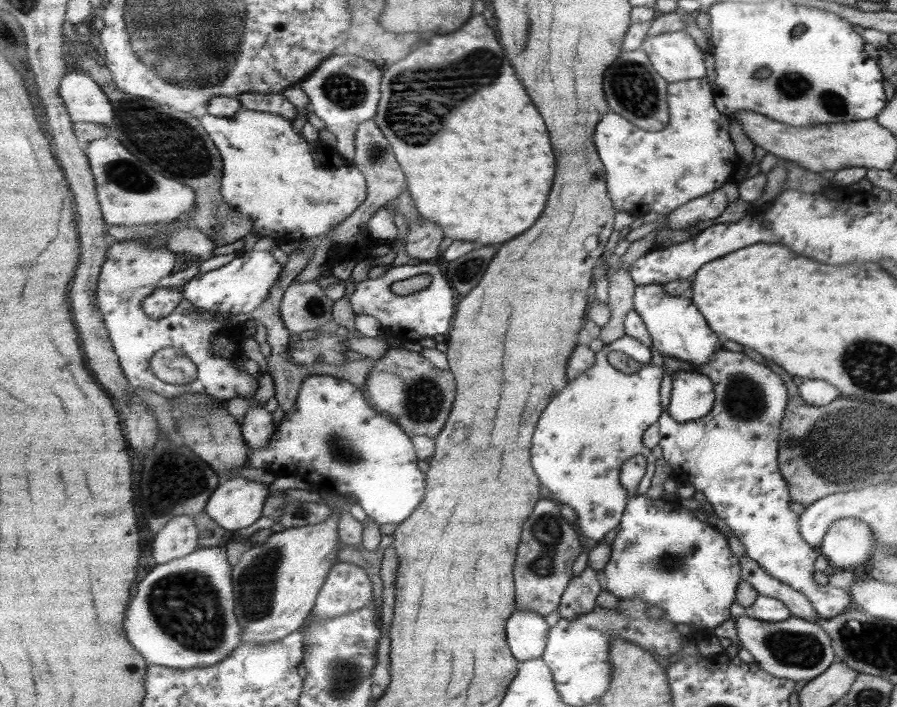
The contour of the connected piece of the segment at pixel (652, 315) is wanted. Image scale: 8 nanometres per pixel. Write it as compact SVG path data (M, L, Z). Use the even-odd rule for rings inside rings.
M662 283L638 285L635 296L635 309L644 318L645 323L652 334L655 341L655 347L665 358L680 358L695 365L695 370L699 366L707 364L721 346L720 336L718 336L712 328L709 327L708 320L705 315L698 310L698 306L694 305L694 299L684 295L672 295L666 291L666 285Z

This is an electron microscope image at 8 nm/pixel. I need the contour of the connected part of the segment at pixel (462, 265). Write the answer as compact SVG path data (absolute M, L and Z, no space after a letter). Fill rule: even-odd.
M486 246L486 248L474 250L474 252L462 256L460 260L450 262L448 274L450 274L450 280L454 282L455 289L458 288L462 294L470 294L484 278L496 252L498 250L494 246Z

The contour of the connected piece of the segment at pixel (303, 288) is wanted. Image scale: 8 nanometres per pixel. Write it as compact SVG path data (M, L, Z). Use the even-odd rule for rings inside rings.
M316 281L294 282L281 306L284 323L292 334L318 331L334 319L334 302Z

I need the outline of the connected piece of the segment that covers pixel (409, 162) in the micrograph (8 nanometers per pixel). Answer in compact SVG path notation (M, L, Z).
M482 14L474 15L457 32L431 35L432 38L426 38L414 49L418 52L410 54L408 58L397 62L396 66L391 66L390 70L385 71L384 98L382 98L382 106L380 106L380 112L378 112L375 122L380 124L386 136L390 138L390 142L394 142L397 157L407 174L408 188L412 191L416 204L424 217L434 218L434 222L442 222L442 226L446 226L446 236L450 236L450 238L482 242L482 244L498 244L498 242L508 242L508 240L524 234L544 214L552 186L554 186L554 178L556 178L556 152L552 148L550 130L546 126L544 116L540 114L540 110L528 96L526 86L518 80L516 70L510 64L507 50L501 43L500 35L494 28L488 26L488 20Z

